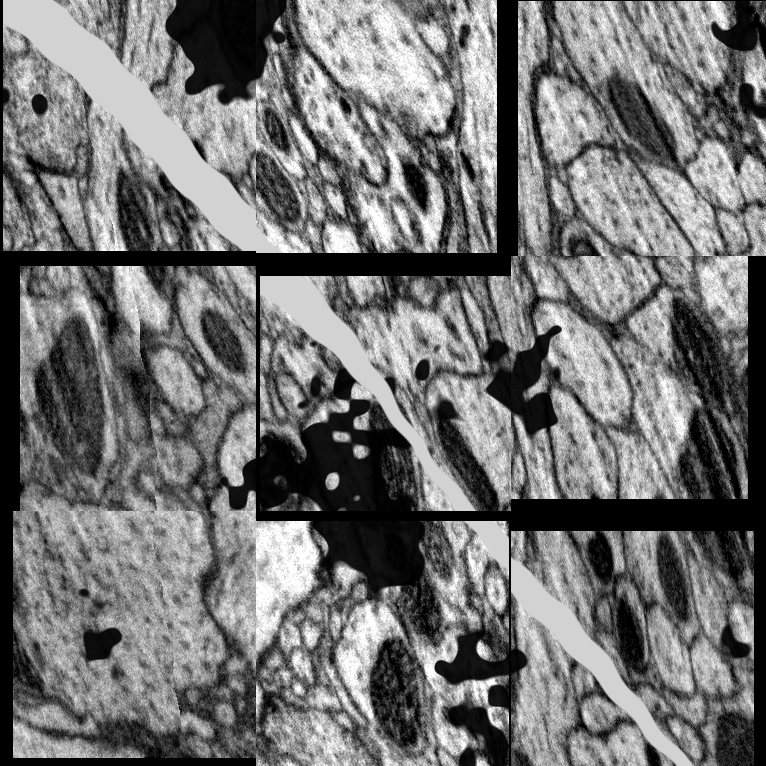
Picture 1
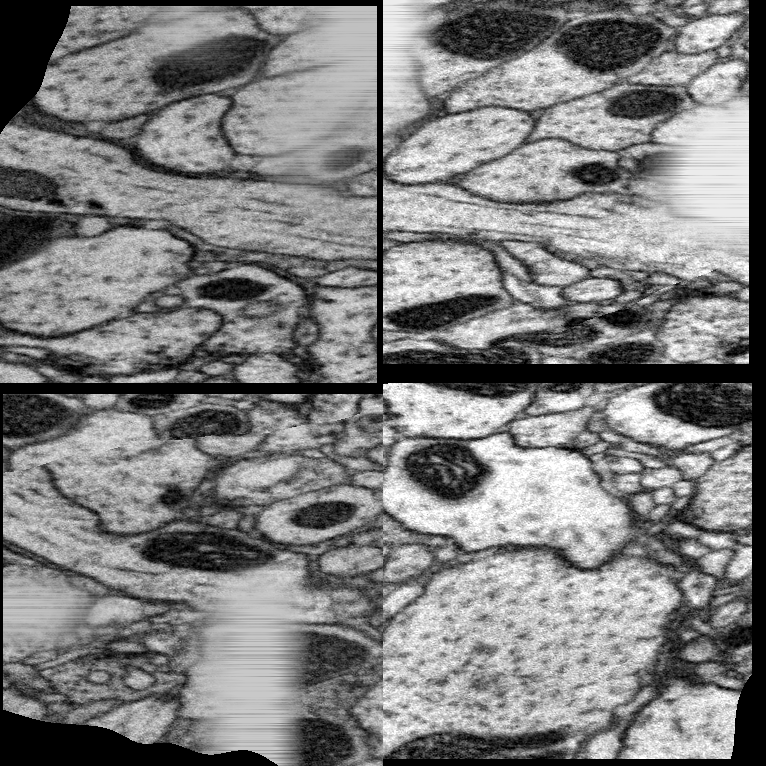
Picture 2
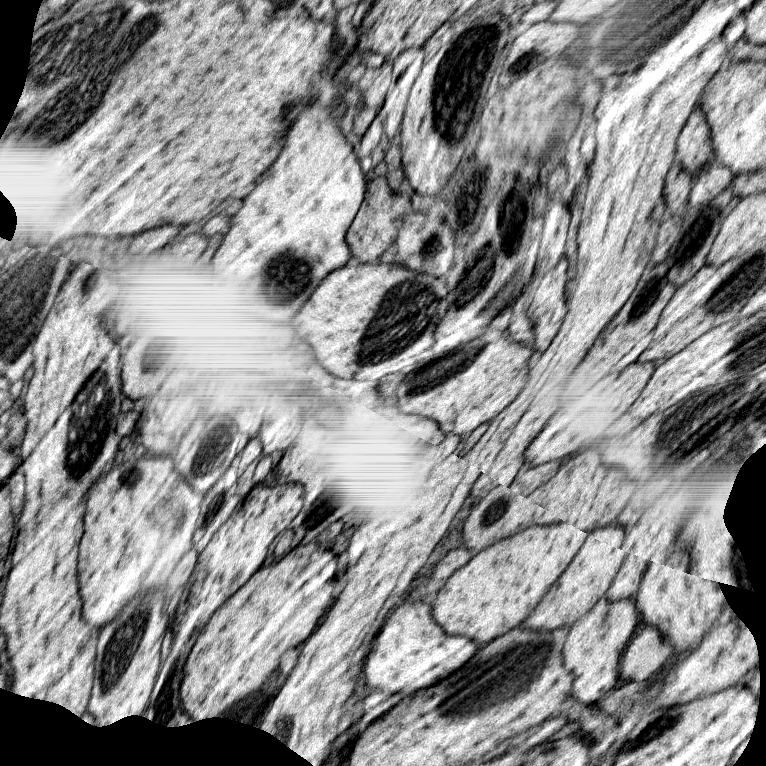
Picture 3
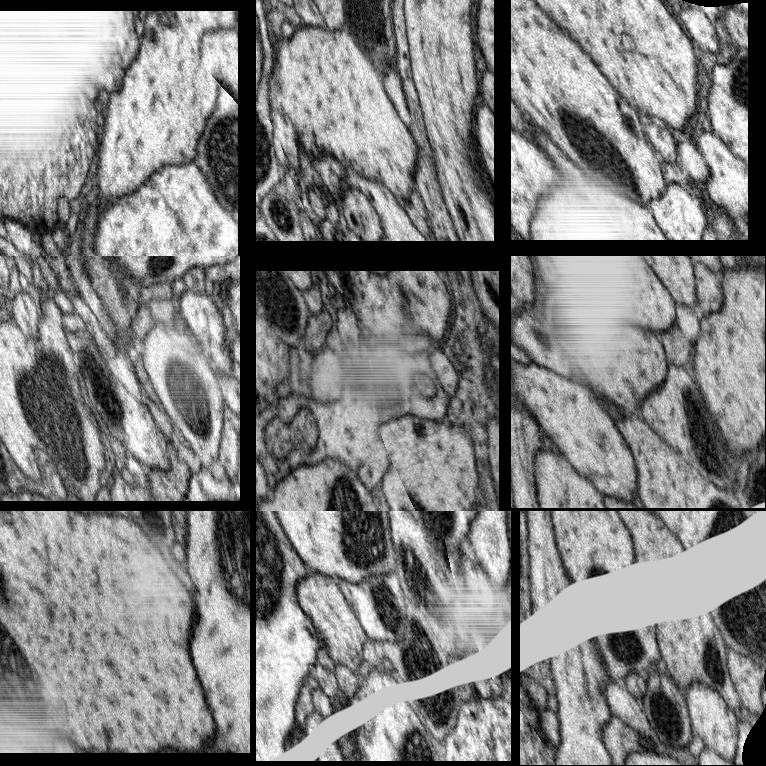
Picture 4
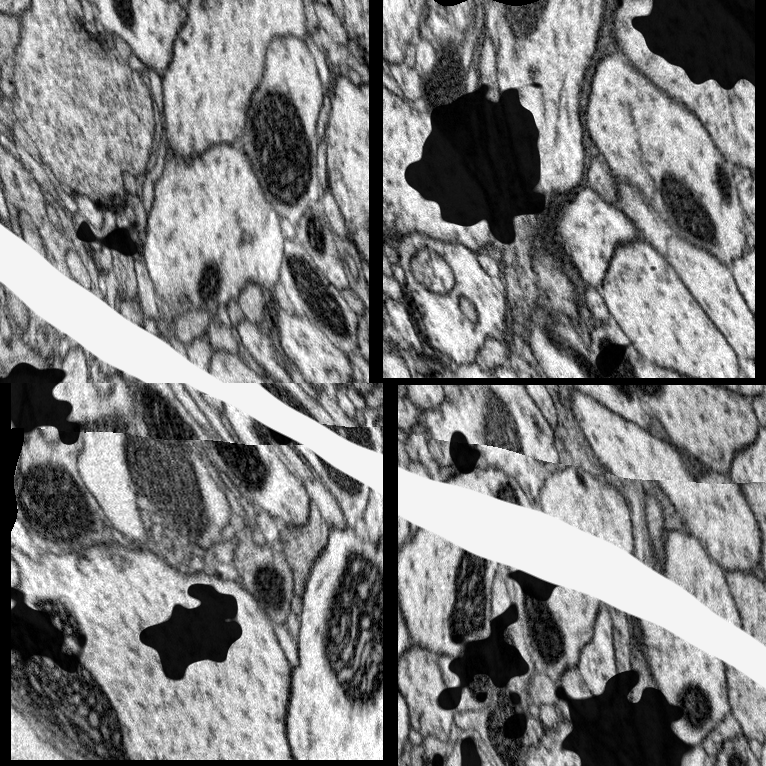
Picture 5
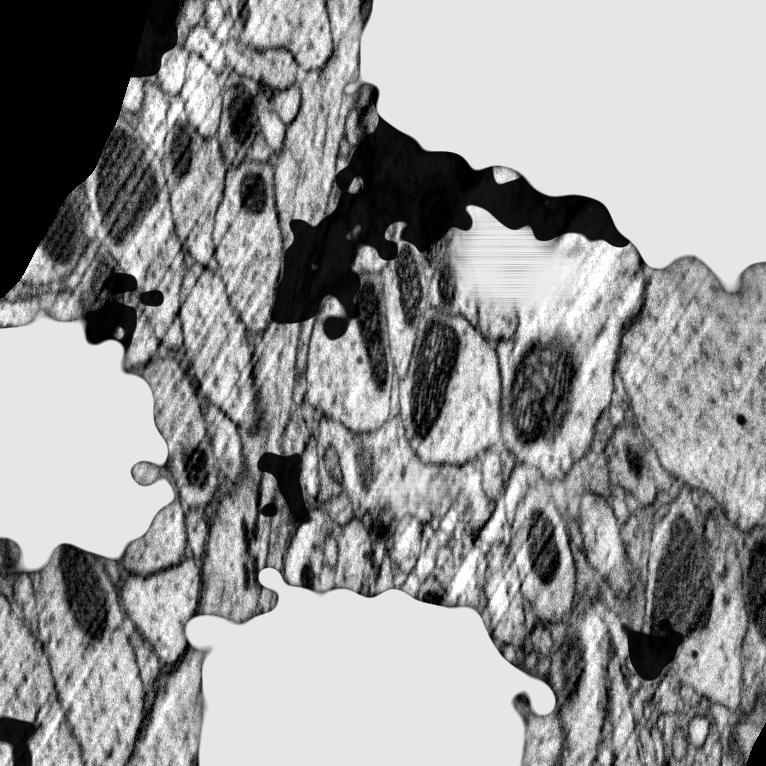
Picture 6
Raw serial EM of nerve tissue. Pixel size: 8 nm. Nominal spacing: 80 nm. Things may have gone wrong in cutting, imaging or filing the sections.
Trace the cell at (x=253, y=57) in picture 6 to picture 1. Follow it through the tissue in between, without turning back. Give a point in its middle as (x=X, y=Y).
(x=599, y=714)

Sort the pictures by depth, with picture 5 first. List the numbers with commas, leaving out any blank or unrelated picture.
5, 4, 6, 1, 2, 3

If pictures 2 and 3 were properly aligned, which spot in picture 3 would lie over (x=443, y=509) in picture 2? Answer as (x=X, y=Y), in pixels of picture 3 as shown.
(x=248, y=246)

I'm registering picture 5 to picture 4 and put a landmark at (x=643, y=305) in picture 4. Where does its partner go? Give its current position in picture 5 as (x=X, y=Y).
(x=700, y=354)

